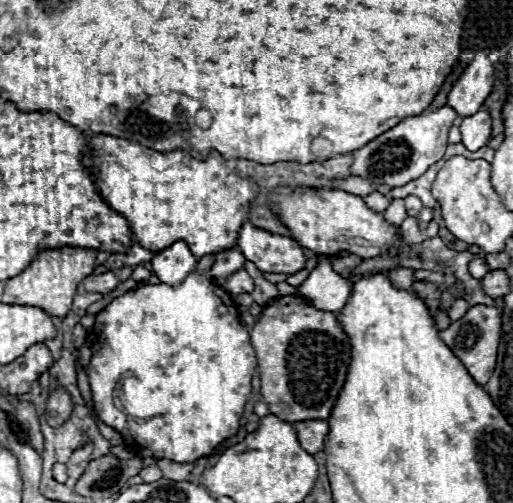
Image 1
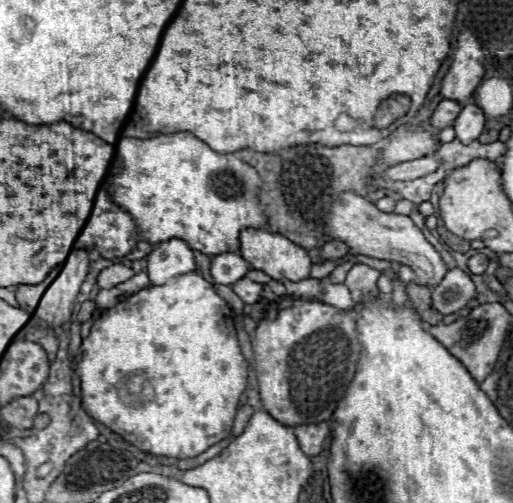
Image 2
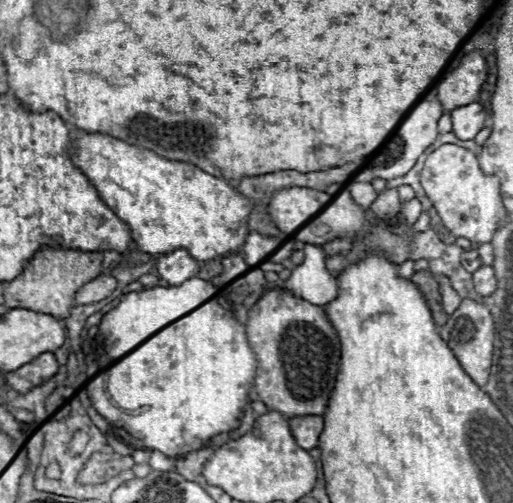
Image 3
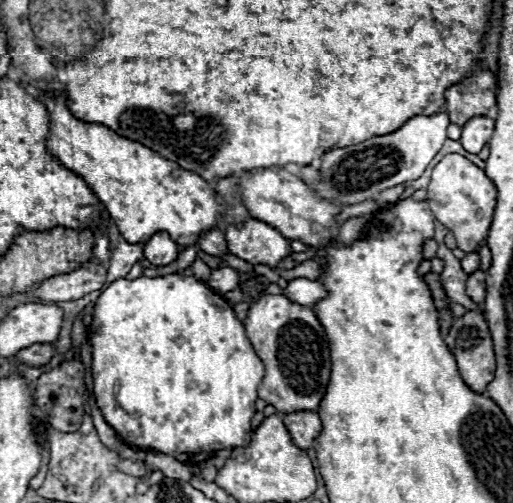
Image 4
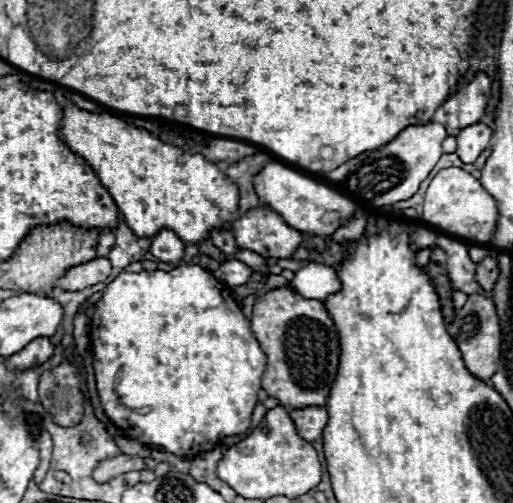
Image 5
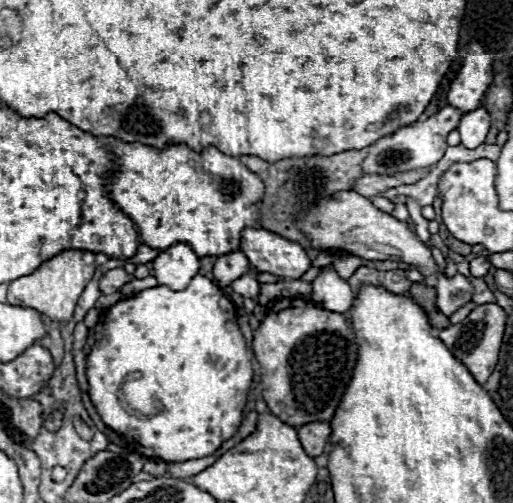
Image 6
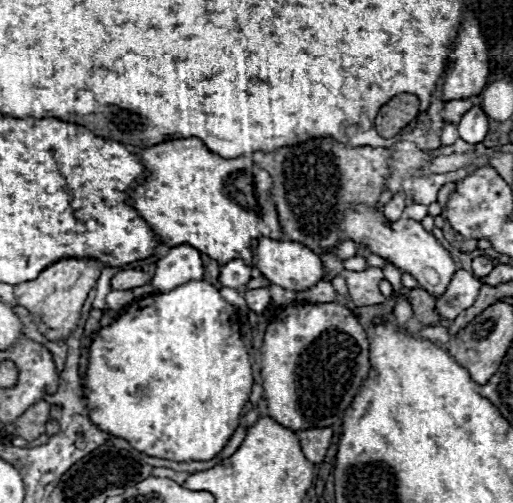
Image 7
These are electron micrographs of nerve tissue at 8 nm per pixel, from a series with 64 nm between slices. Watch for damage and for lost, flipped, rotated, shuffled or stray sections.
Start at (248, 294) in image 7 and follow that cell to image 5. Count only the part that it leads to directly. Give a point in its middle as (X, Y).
(232, 272)

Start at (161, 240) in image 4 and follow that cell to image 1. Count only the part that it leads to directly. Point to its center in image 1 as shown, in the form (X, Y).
(173, 265)

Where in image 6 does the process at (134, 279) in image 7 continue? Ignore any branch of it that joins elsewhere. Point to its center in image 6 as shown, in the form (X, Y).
(113, 279)

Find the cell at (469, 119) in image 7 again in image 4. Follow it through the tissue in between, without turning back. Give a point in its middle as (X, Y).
(478, 131)

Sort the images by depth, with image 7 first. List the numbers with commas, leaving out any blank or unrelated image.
7, 2, 6, 1, 3, 5, 4

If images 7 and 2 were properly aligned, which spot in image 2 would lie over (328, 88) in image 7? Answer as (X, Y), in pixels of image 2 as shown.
(324, 85)

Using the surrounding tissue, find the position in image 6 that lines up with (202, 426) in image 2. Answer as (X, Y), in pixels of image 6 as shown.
(208, 430)

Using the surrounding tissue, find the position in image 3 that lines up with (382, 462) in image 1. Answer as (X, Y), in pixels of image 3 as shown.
(380, 460)

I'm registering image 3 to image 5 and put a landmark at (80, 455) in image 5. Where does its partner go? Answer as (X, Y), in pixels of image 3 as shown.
(72, 454)

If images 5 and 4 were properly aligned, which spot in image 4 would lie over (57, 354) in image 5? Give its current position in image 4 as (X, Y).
(55, 360)

